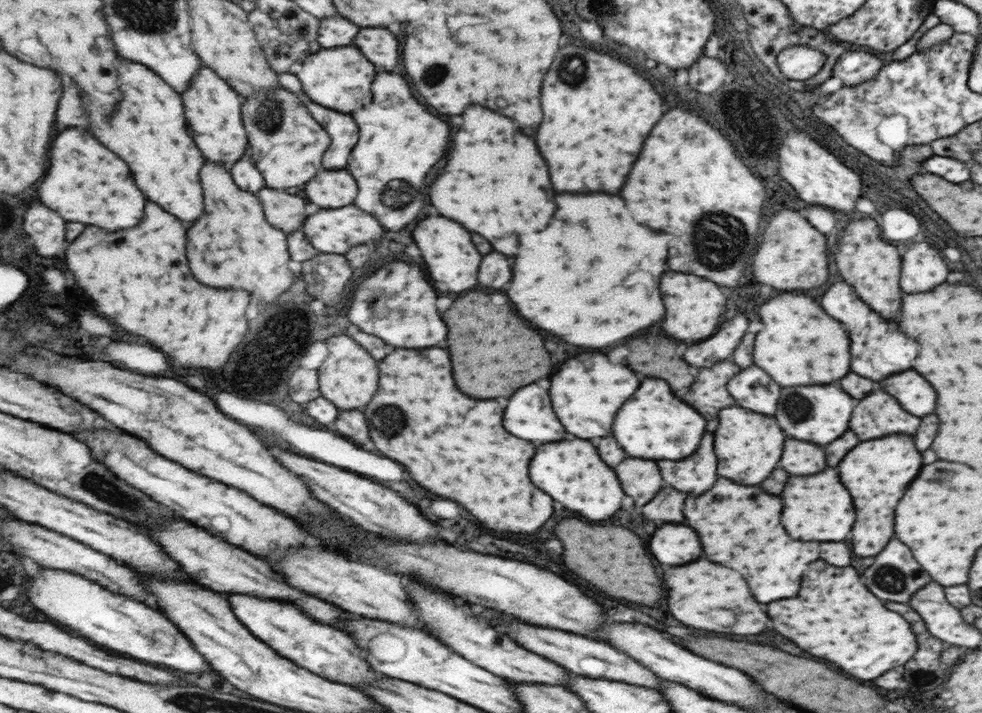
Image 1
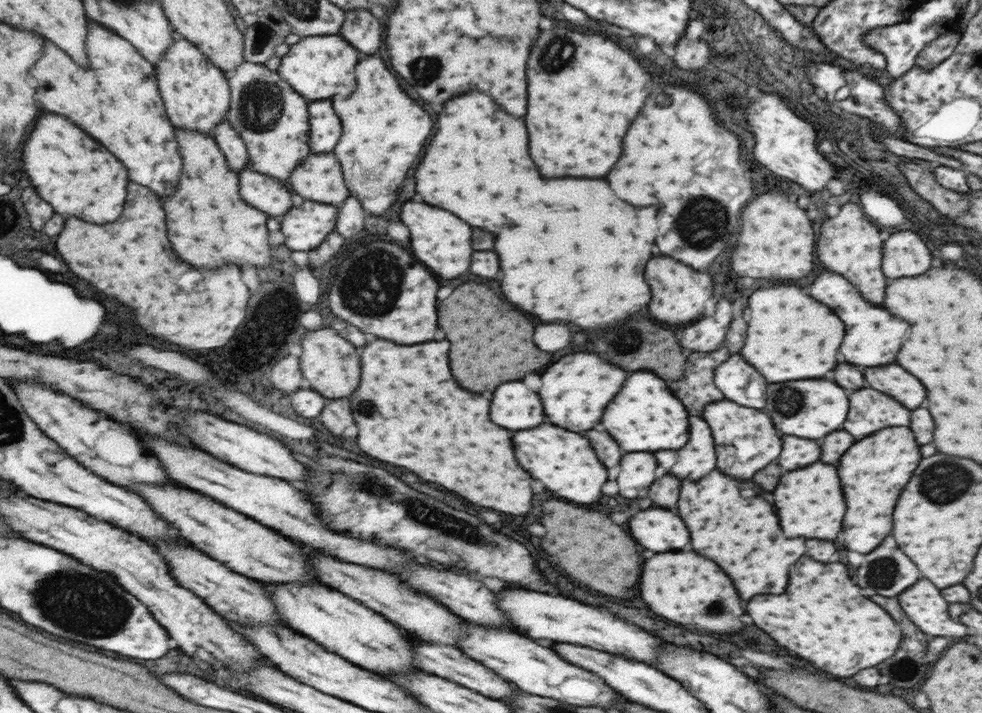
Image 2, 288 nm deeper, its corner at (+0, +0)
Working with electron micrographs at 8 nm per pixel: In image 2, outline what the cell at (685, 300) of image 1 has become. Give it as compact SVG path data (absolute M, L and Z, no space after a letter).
M663 256L647 260L647 280L651 280L651 292L655 292L655 304L651 304L647 310L655 320L665 324L683 324L695 320L703 312L703 302L709 300L713 292L709 274L695 272L685 264Z

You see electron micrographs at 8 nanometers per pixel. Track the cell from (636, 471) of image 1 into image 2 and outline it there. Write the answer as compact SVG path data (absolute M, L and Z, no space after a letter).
M629 452L619 462L619 494L623 498L637 498L655 480L655 458L645 452Z

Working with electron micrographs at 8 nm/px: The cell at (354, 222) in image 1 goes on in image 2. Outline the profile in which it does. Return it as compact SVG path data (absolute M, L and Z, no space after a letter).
M305 202L301 208L293 208L291 216L285 216L283 220L283 232L287 236L285 244L291 252L317 250L327 236L335 232L339 214L339 206L319 202Z

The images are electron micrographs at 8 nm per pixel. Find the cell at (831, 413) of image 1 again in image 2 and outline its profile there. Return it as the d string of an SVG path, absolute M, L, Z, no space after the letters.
M791 380L771 384L771 404L763 408L763 412L771 412L775 416L775 424L779 424L779 432L791 434L797 438L823 438L825 434L839 430L843 420L847 418L849 404L847 396L839 386L827 380Z

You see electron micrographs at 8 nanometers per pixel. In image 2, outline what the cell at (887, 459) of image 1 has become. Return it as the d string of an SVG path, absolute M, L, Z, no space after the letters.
M885 428L851 444L839 458L839 480L845 496L847 512L843 518L843 542L847 550L867 554L891 532L891 510L901 488L919 462L919 448L907 428Z

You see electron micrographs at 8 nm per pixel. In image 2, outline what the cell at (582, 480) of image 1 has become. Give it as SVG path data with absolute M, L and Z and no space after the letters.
M541 424L527 432L515 432L515 452L519 452L519 464L523 464L523 468L527 468L527 472L531 472L531 476L535 476L547 490L555 492L555 496L577 504L593 504L599 500L605 468L583 436L551 424Z

